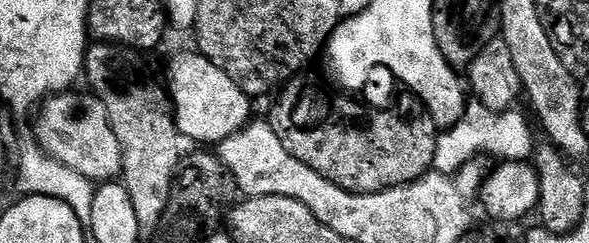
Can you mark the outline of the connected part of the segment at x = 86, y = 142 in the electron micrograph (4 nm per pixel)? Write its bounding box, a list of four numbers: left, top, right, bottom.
[36,90,120,182]

